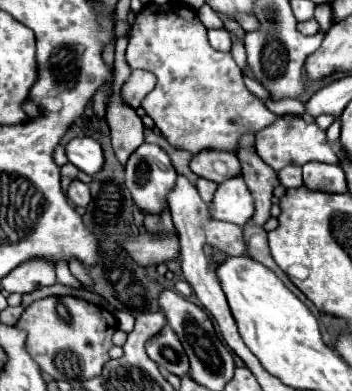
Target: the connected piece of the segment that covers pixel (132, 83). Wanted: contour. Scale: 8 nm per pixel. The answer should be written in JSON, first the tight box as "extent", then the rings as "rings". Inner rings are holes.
{"extent":[121,71,155,109],"rings":[[[131,71],[129,79],[121,87],[121,99],[129,107],[137,109],[143,97],[149,91],[153,91],[153,87],[155,87],[155,75],[151,75],[149,71]]]}

